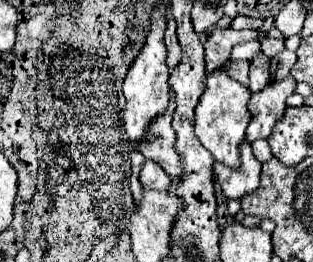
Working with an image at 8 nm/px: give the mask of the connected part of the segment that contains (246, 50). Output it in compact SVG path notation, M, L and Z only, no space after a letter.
M248 41L248 43L240 43L232 49L230 61L238 61L238 59L252 59L256 57L256 53L260 53L260 43L258 41Z

